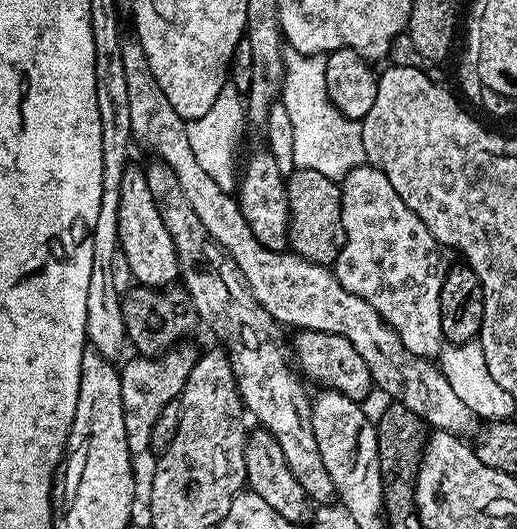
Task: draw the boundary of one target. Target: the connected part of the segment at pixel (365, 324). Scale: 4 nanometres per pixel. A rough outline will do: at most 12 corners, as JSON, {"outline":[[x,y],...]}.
{"outline":[[143,45],[121,47],[132,138],[278,325],[347,337],[430,428],[474,413],[328,266],[255,241],[187,141]]}

